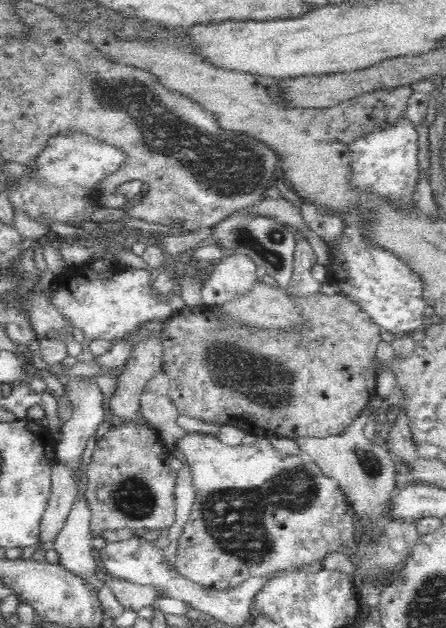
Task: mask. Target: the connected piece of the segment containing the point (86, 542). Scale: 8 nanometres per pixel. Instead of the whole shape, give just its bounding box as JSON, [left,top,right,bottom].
[54,494,102,589]

